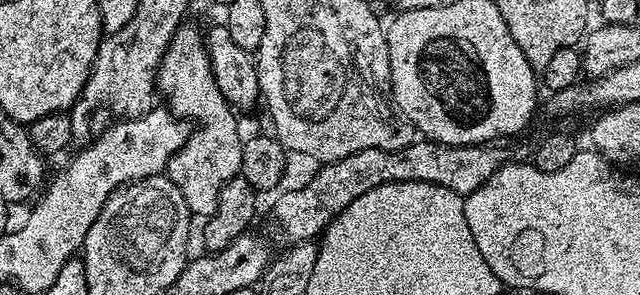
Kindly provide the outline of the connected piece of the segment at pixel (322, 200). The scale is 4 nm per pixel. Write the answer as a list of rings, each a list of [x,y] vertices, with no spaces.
[[[416,141],[404,149],[391,151],[360,149],[360,153],[352,153],[352,157],[321,164],[317,168],[318,172],[303,187],[295,191],[283,190],[283,195],[274,203],[274,219],[279,229],[290,238],[291,244],[305,243],[317,240],[337,215],[353,208],[356,197],[364,197],[364,193],[373,187],[400,181],[424,181],[432,185],[444,185],[465,197],[480,189],[480,185],[484,185],[492,173],[505,167],[511,160],[525,163],[531,158],[531,144],[518,143],[511,151],[502,146],[506,145],[453,147],[447,143]]]

